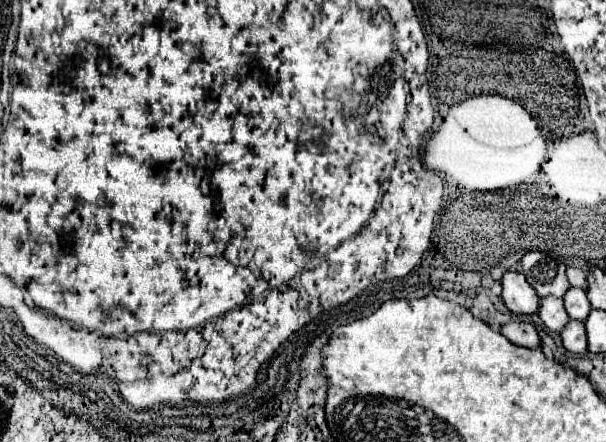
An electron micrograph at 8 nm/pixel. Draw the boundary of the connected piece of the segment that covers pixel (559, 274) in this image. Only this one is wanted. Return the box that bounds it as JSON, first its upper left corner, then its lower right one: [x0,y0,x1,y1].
[521,251,571,297]

